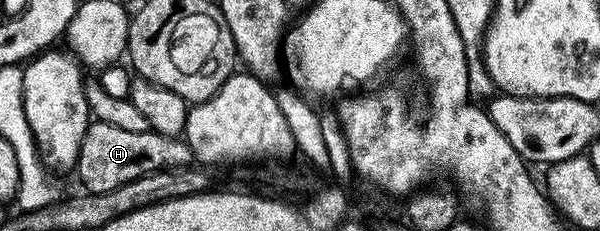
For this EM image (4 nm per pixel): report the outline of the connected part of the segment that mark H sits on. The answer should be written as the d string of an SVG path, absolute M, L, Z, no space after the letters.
M94 121L86 129L80 147L76 174L92 193L112 191L132 179L154 173L157 169L167 167L186 167L191 164L192 154L185 140L176 137L165 137L156 132L123 131L103 121Z

